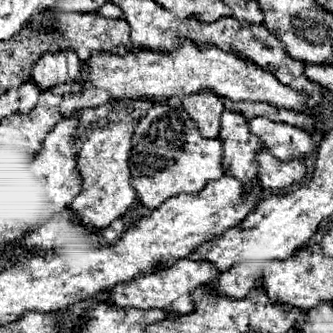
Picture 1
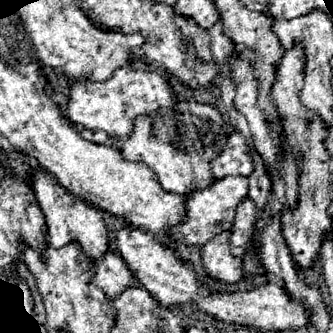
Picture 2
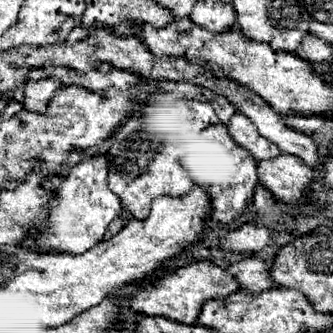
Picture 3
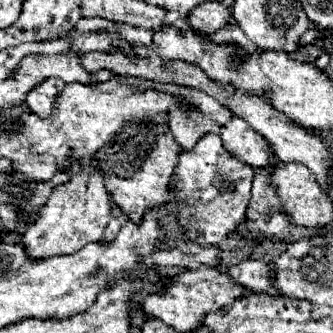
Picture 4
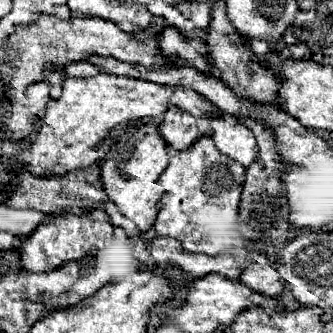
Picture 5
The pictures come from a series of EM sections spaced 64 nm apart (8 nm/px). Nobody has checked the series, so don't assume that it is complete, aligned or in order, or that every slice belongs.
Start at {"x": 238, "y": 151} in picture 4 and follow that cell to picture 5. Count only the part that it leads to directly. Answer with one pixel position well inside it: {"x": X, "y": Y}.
{"x": 238, "y": 142}

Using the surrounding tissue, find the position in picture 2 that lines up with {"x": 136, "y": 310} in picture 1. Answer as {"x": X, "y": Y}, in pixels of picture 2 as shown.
{"x": 32, "y": 193}

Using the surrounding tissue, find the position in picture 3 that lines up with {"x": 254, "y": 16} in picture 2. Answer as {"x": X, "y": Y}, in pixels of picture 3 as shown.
{"x": 72, "y": 37}

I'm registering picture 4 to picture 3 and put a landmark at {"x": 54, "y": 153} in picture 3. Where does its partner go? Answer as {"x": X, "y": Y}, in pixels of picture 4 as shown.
{"x": 54, "y": 151}

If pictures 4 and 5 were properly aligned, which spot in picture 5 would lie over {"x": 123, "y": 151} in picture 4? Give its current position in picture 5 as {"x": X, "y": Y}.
{"x": 117, "y": 147}

